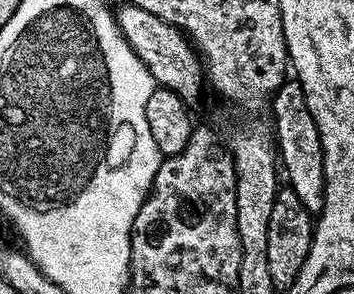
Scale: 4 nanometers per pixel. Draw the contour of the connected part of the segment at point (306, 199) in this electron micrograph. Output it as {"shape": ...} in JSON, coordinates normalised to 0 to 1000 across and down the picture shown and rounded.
{"shape":[[[808,269],[777,310],[766,347],[766,422],[782,497],[782,527],[799,602],[814,639],[845,663],[845,690],[867,704],[867,718],[895,731],[918,704],[918,517],[901,473],[901,432],[890,432],[893,405],[867,364],[867,323],[856,323],[856,296],[836,269]]]}

